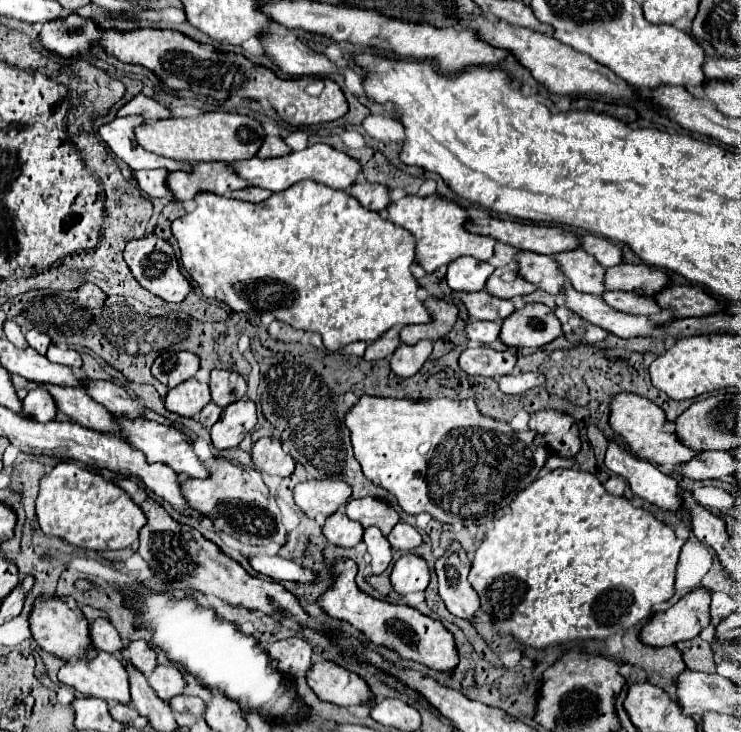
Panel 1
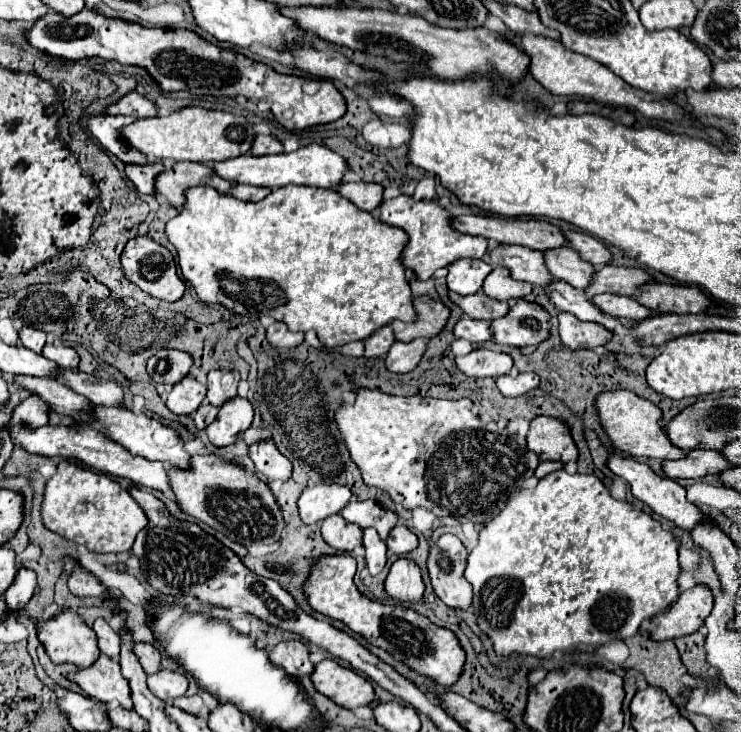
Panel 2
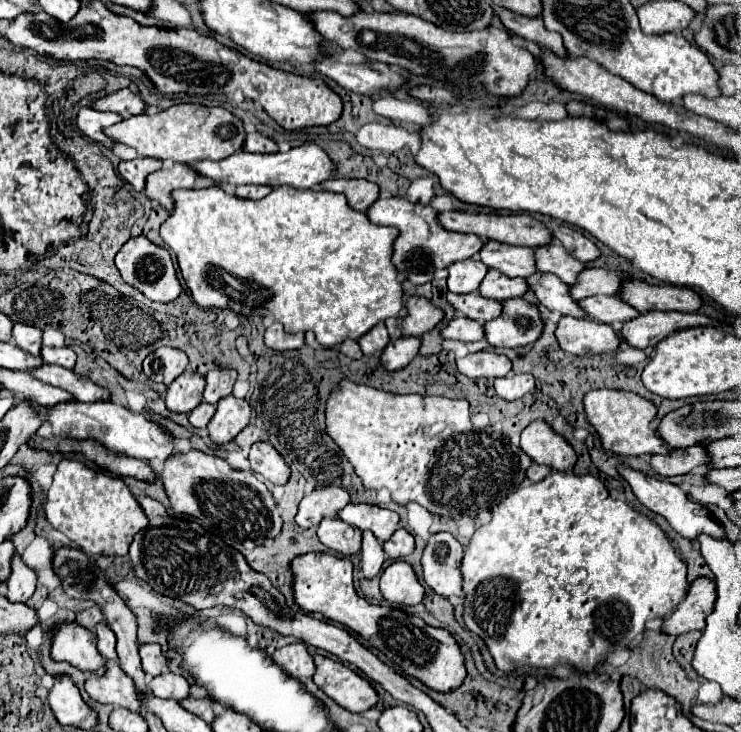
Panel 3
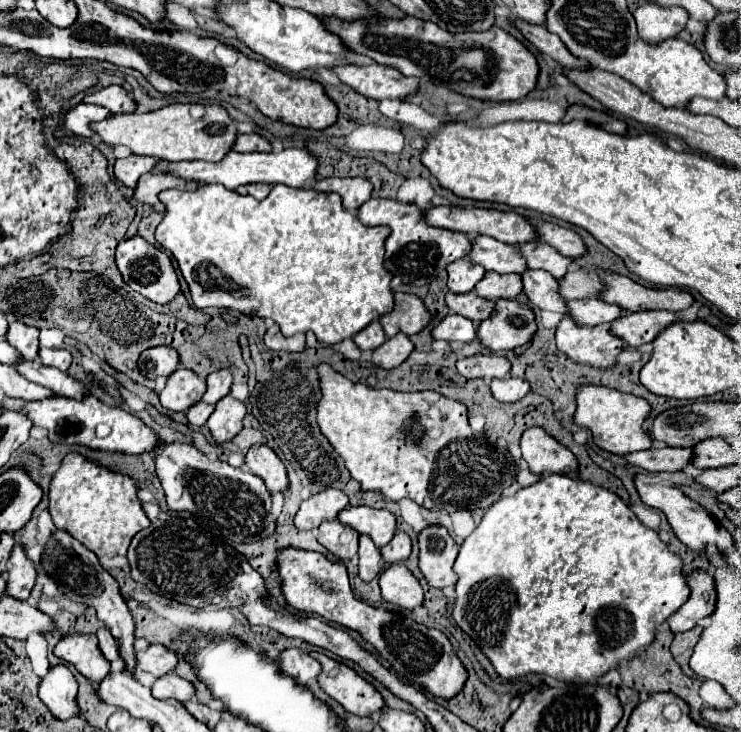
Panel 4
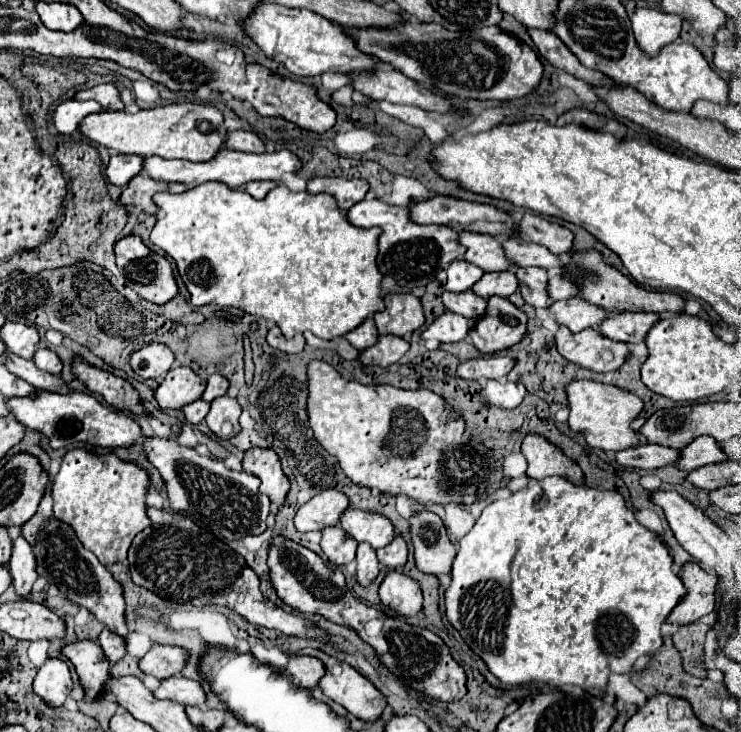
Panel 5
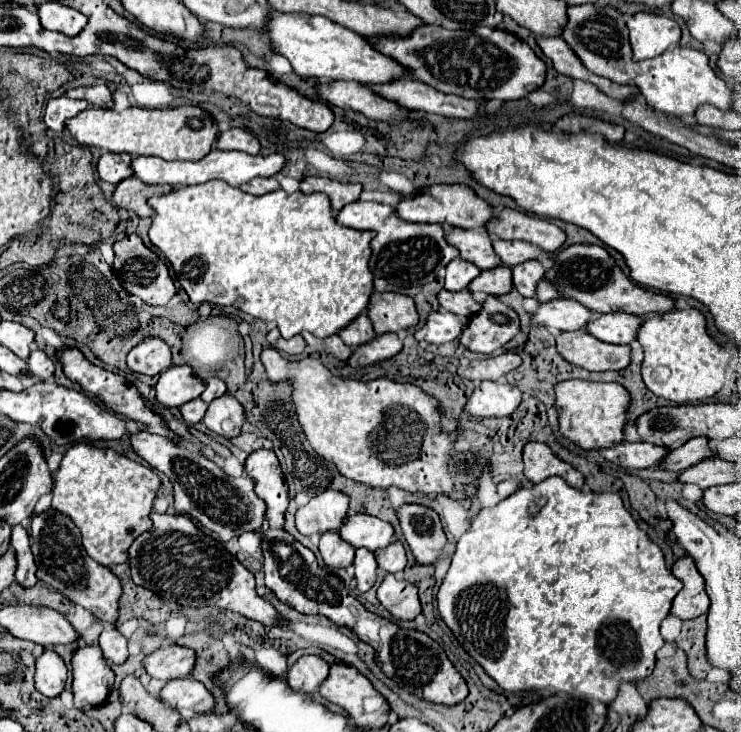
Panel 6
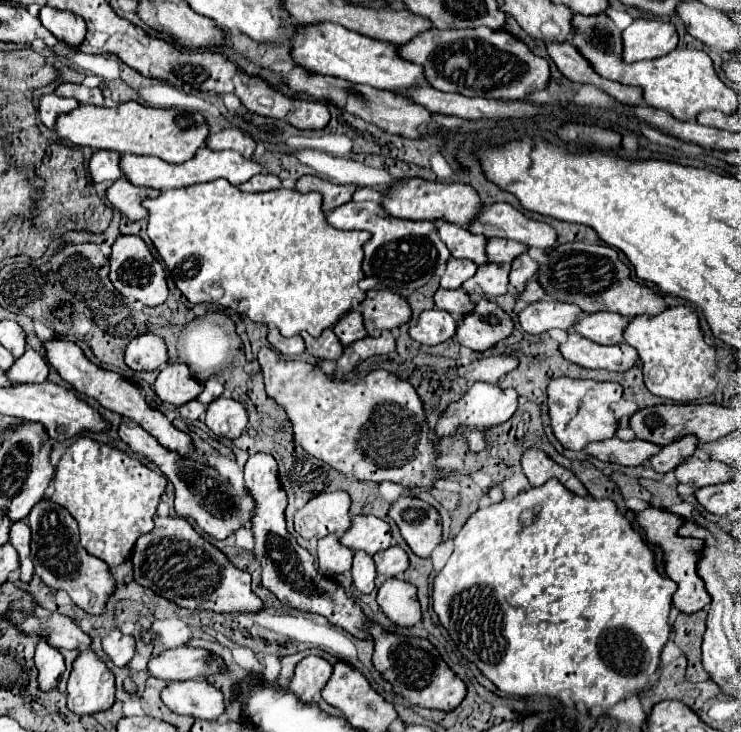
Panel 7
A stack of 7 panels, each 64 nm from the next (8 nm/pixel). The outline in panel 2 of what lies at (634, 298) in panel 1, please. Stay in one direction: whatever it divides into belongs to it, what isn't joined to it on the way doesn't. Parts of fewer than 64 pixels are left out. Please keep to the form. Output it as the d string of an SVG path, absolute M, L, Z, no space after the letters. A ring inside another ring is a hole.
M598 294L594 296L594 304L612 316L620 316L620 318L636 318L636 320L644 320L652 316L652 310L642 306L640 302L636 302L636 298L630 296L620 296L620 294Z

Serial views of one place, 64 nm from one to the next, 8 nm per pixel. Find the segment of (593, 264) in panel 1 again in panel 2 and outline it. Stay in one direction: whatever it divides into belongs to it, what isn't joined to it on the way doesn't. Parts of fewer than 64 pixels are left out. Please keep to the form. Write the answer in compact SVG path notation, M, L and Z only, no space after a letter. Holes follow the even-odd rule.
M564 246L560 250L548 250L544 252L544 256L546 256L548 270L558 280L564 280L578 290L584 290L586 286L590 286L596 268L590 262L582 260L574 248Z

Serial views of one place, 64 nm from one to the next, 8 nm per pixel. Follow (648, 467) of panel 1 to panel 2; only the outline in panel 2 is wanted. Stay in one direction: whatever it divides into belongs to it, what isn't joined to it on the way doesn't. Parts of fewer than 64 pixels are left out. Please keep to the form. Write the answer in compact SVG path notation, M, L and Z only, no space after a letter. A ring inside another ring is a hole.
M612 454L612 456L608 458L608 468L610 468L616 476L624 478L626 482L630 482L632 494L634 494L638 500L646 502L656 514L660 514L660 516L672 520L678 528L688 528L688 530L692 530L692 528L698 524L698 520L702 520L702 512L700 512L692 502L686 500L684 488L682 488L676 480L670 480L668 476L658 476L658 474L656 474L650 466L646 466L644 462L638 462L638 460L634 460L634 458L622 458L622 456Z

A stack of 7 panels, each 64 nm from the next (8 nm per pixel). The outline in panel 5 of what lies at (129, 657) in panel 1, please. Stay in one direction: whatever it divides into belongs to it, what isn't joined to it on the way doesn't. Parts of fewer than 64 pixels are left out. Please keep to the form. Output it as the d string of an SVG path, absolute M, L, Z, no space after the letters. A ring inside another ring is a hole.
M152 646L148 654L142 656L140 660L140 670L144 674L152 674L158 680L170 678L180 674L182 666L186 664L186 650L178 646Z

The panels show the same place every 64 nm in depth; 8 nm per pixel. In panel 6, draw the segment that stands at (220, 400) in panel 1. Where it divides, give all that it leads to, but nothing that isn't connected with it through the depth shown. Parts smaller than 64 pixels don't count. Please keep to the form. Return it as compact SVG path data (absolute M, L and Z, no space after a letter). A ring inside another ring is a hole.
M212 376L208 382L206 382L206 390L202 392L202 400L204 402L212 402L214 398L218 398L218 396L224 396L226 394L226 384L220 380L220 378L216 378L216 376Z

